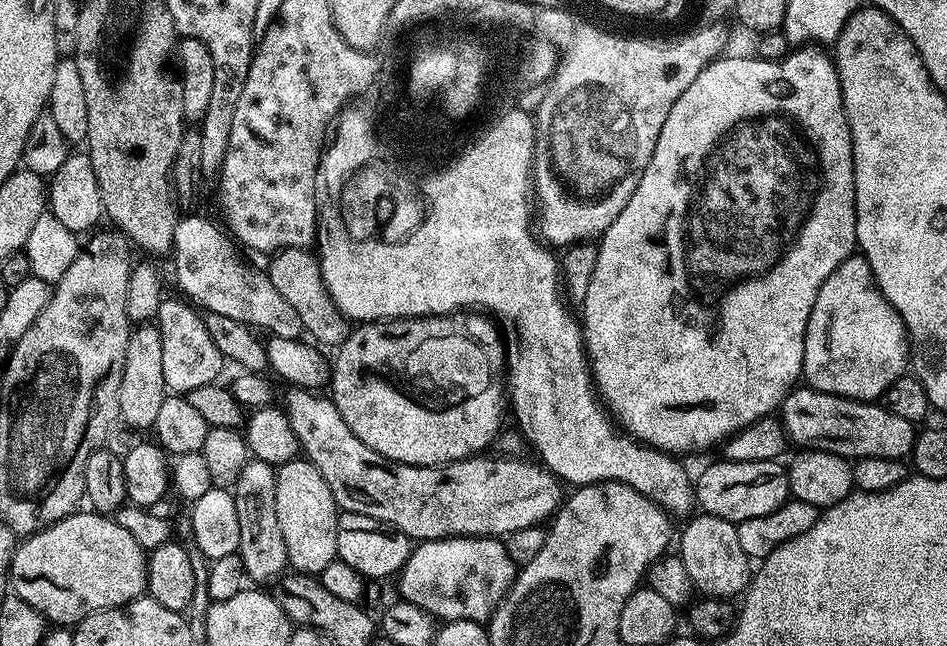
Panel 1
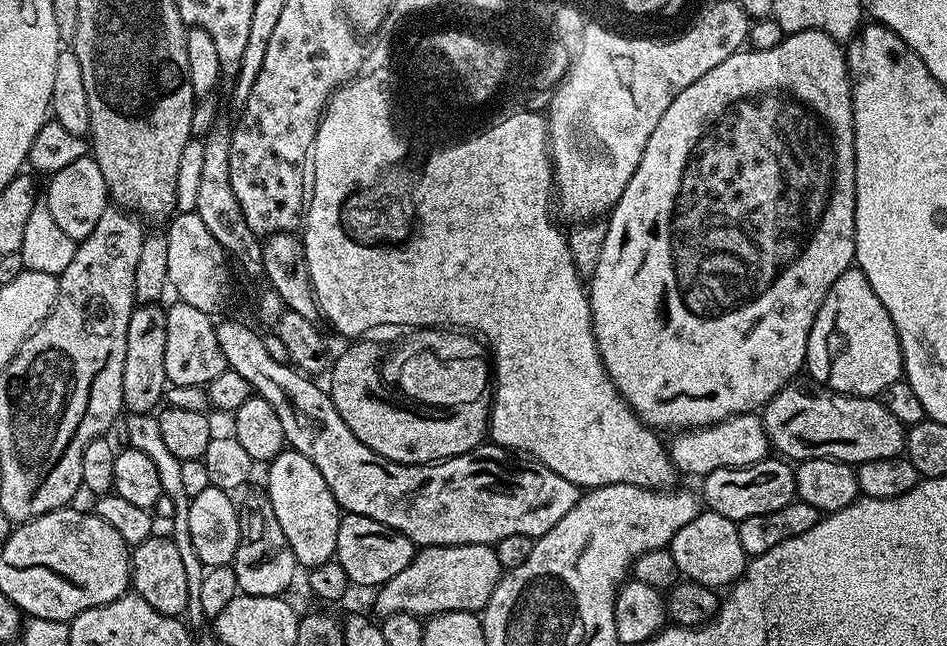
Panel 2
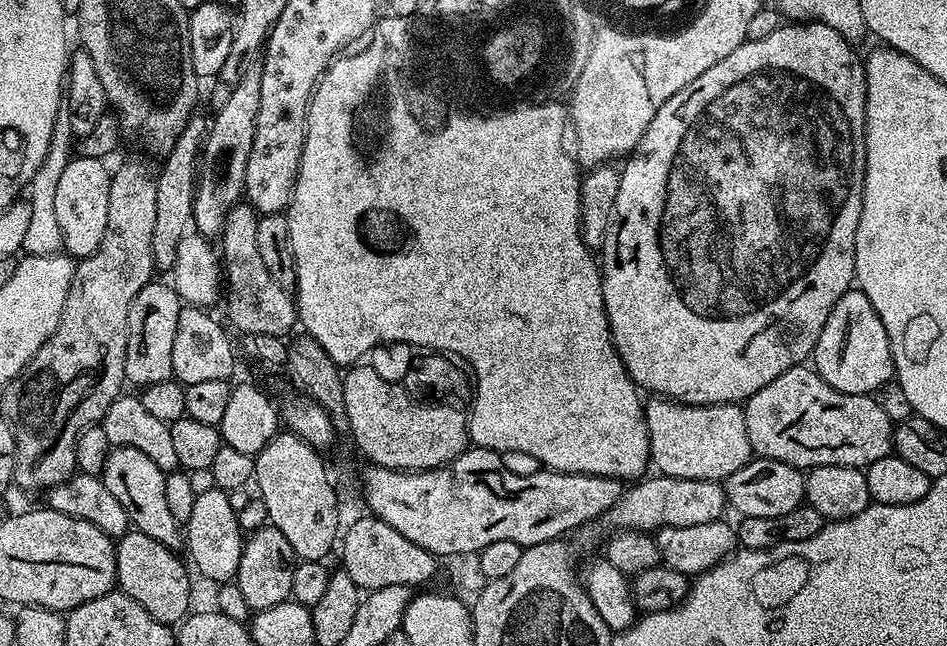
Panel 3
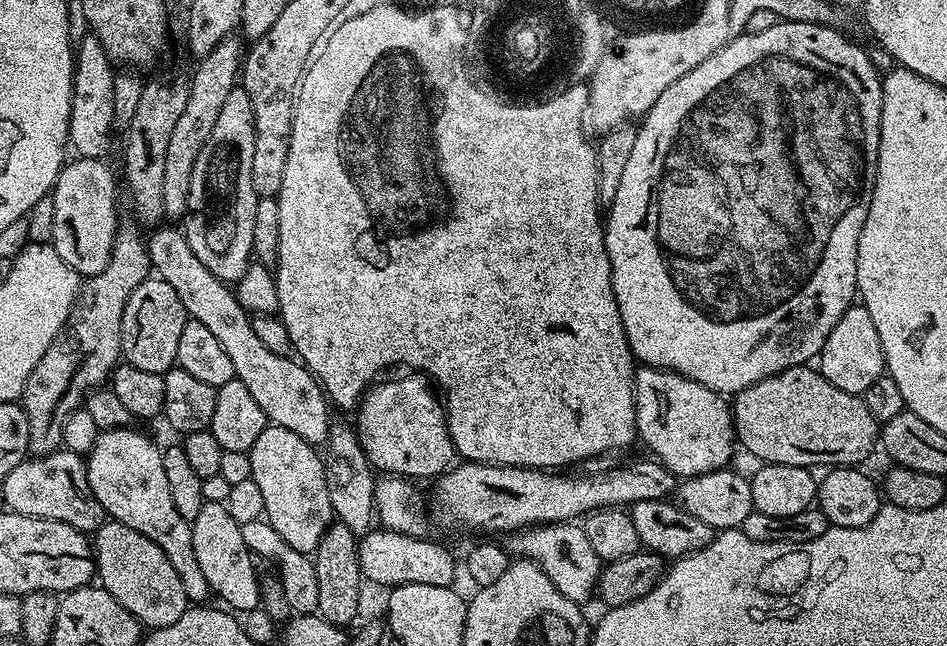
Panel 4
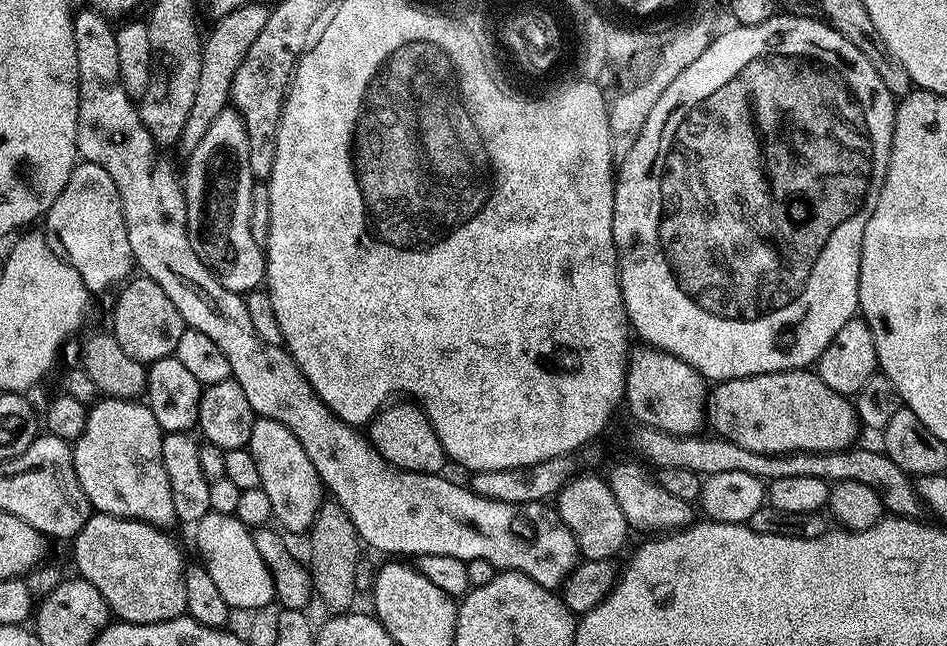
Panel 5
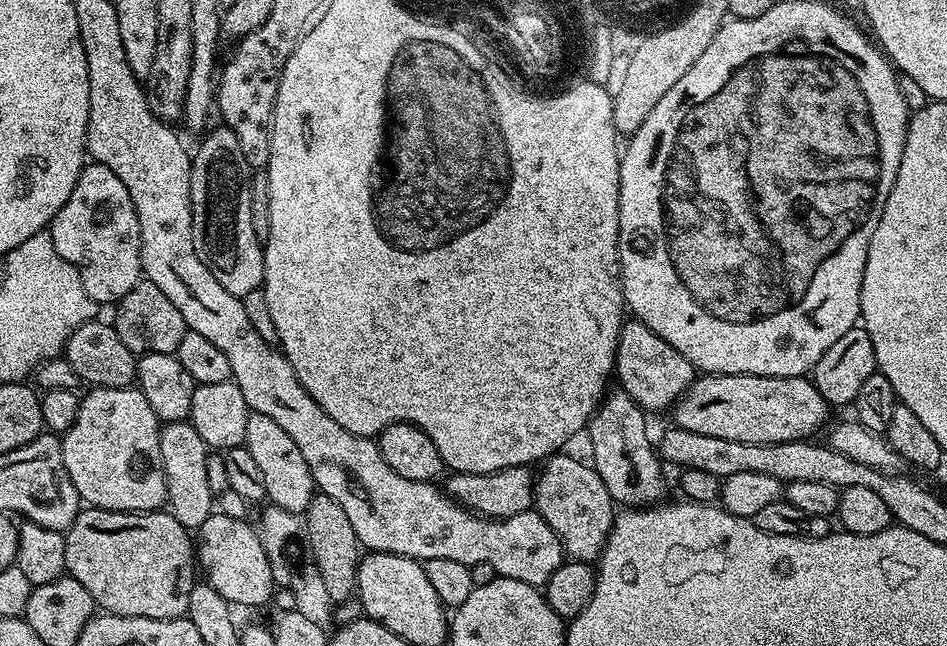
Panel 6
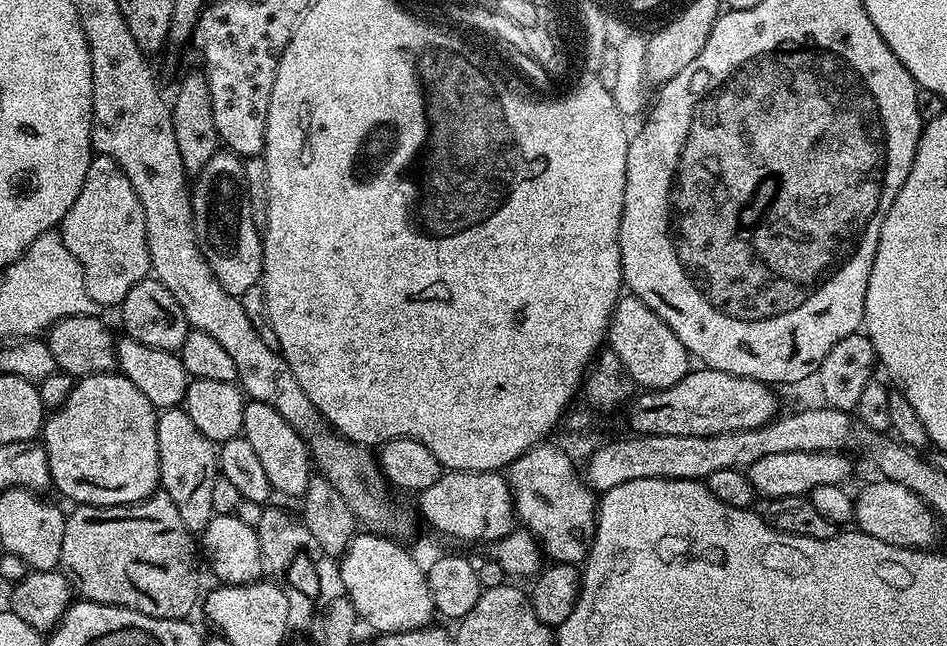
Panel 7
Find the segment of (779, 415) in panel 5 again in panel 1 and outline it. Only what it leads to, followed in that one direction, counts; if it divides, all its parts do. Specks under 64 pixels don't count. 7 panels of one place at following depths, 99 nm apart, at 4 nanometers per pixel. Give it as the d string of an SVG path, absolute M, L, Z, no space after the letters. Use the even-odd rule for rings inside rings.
M797 386L788 393L782 405L783 412L784 429L797 449L838 454L849 462L862 458L904 460L911 457L918 431L913 421L890 414L883 403L851 400L807 386Z

